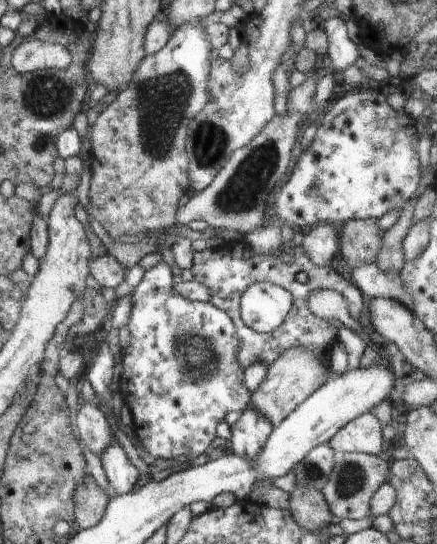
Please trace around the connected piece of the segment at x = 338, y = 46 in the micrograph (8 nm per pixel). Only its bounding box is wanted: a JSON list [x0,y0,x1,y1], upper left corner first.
[324,16,360,79]

